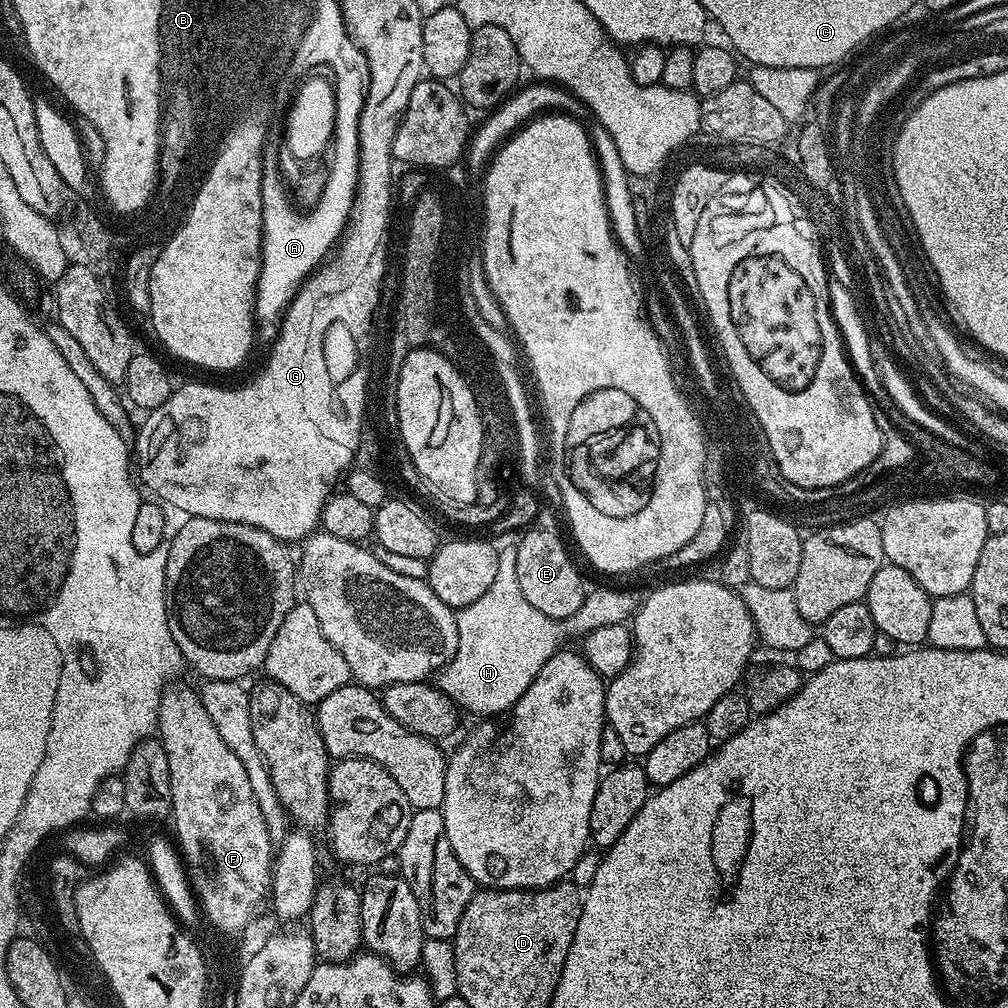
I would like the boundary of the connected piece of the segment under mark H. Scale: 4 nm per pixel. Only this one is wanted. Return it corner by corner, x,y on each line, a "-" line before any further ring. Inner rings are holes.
501,547
499,554
498,575
490,590
486,590
478,602
456,612
458,650
434,680
437,688
463,707
465,704
470,711
477,712
480,718
496,718
492,716
513,708
518,698
526,694
530,682
534,682
545,662
561,651
564,635
583,638
600,626
631,621
638,607
637,597
620,588
596,588
585,595
582,606
574,615
567,616
562,622
552,620
522,598
515,547

